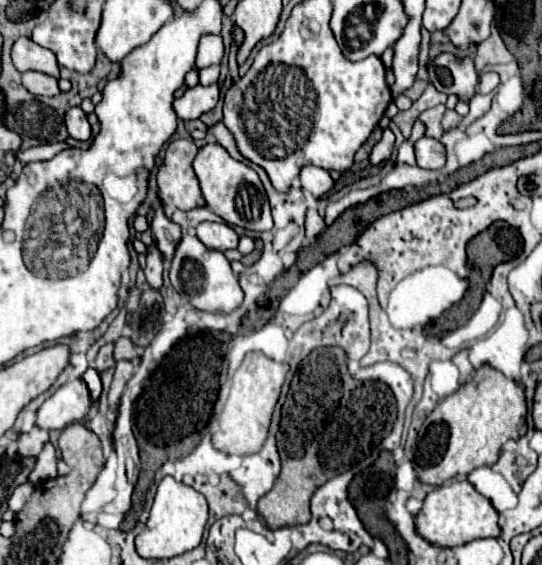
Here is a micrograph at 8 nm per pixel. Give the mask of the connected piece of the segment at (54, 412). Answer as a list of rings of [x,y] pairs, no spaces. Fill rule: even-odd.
[[[82,379],[68,381],[58,387],[38,409],[38,427],[64,429],[66,425],[82,421],[92,405],[90,391]]]

